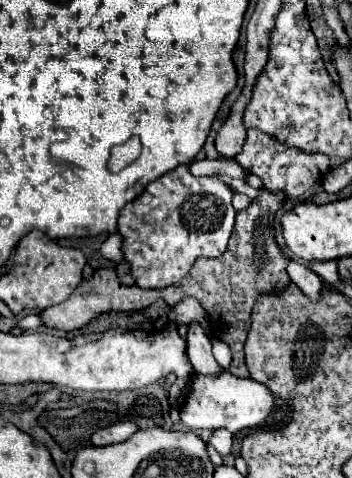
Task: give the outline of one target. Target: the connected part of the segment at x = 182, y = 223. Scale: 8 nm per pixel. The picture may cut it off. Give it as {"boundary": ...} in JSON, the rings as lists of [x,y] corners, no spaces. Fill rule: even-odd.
{"boundary":[[[178,167],[172,173],[158,177],[148,183],[144,193],[130,201],[118,217],[118,231],[124,237],[124,257],[132,267],[132,277],[142,289],[162,289],[182,281],[198,257],[218,257],[224,253],[236,209],[232,207],[232,189],[224,185],[218,177],[194,177],[188,167]]]}

